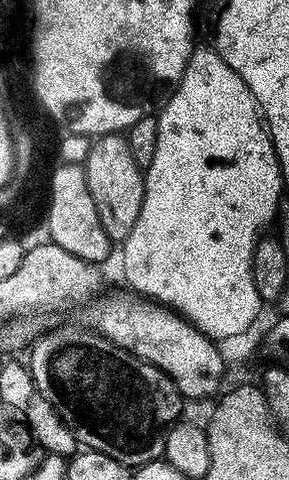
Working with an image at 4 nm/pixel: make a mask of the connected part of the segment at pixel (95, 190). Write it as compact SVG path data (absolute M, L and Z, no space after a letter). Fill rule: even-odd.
M121 134L96 137L89 145L89 153L83 161L85 182L95 204L99 210L99 222L108 234L110 241L120 242L127 238L139 216L145 177L142 165L132 156L126 137Z

